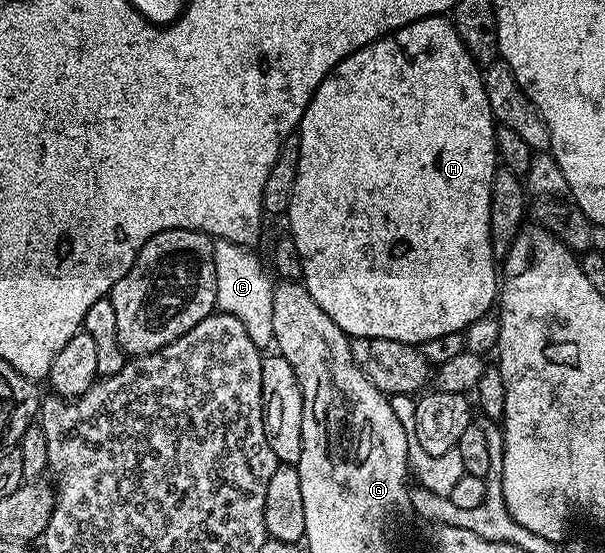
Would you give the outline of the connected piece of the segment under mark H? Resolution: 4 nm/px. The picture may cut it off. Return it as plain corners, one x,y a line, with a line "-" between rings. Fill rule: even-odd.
448,17
420,18
344,58
311,96
301,117
299,133
299,172
287,211
287,230
302,260
303,285
343,333
350,339
382,338
420,344
435,336
462,333
468,323
490,313
489,305
499,298
499,266
491,248
489,207
491,180
499,169
497,126
487,100
482,67
469,55

